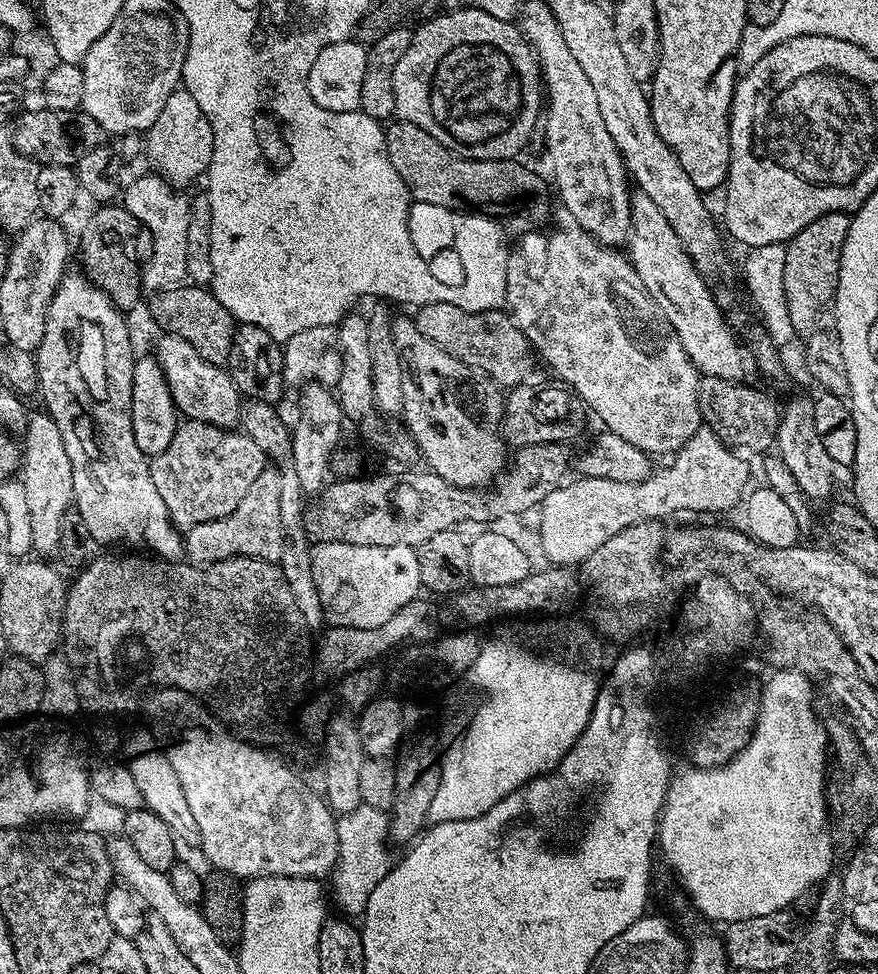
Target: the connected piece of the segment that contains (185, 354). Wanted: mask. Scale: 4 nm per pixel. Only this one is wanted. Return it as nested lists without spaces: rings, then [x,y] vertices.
[[[171,334],[161,337],[154,349],[154,355],[162,366],[162,374],[166,374],[166,382],[170,386],[177,413],[181,417],[213,424],[219,428],[235,429],[241,423],[242,394],[236,389],[230,373],[221,365],[206,362],[206,358],[202,358],[194,350],[194,346],[186,342],[186,338]]]

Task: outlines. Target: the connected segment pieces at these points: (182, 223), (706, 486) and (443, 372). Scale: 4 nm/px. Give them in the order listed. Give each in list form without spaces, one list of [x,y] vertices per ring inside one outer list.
[[[155,174],[127,181],[122,192],[122,206],[152,235],[152,257],[142,268],[142,288],[145,293],[165,292],[167,288],[181,287],[188,280],[186,270],[186,232],[189,225],[189,197]]]
[[[701,426],[671,457],[669,468],[653,471],[642,482],[610,482],[606,478],[572,478],[560,485],[558,490],[546,494],[544,503],[539,505],[540,540],[548,548],[584,548],[591,550],[602,546],[609,538],[614,538],[618,530],[637,524],[643,520],[660,520],[672,516],[675,512],[724,512],[732,508],[745,495],[744,487],[748,484],[748,468],[744,465],[745,457],[725,446],[707,426]]]
[[[397,315],[392,321],[394,342],[404,363],[404,406],[402,417],[408,423],[407,435],[416,443],[417,453],[429,469],[437,472],[446,482],[459,488],[487,488],[504,471],[510,460],[510,448],[504,439],[502,425],[506,396],[501,385],[494,383],[482,370],[466,366],[454,354],[442,346],[430,342],[426,334],[416,329],[416,321],[411,315]]]

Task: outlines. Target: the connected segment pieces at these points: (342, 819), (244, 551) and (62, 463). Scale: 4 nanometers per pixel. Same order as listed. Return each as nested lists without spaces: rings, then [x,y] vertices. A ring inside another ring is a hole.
[[[361,806],[352,813],[341,815],[336,821],[336,829],[338,858],[330,881],[332,880],[333,886],[336,887],[336,904],[344,911],[341,913],[356,918],[366,910],[366,902],[370,902],[370,894],[374,894],[374,886],[378,886],[382,870],[387,869],[390,864],[390,816],[387,811],[373,811],[367,806]]]
[[[265,467],[254,486],[246,490],[246,498],[226,518],[202,522],[187,529],[183,537],[187,559],[201,566],[229,560],[235,556],[249,556],[259,560],[279,561],[282,554],[282,521],[281,521],[281,473],[275,467]]]
[[[33,411],[28,418],[28,429],[22,437],[22,483],[26,490],[26,503],[30,510],[30,538],[32,552],[40,558],[55,557],[60,551],[60,535],[64,525],[64,516],[73,507],[72,491],[74,490],[74,474],[70,466],[70,457],[66,455],[66,445],[62,442],[62,434],[58,434],[58,426],[47,411]]]

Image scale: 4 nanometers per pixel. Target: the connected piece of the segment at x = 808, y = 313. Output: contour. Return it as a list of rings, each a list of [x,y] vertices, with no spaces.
[[[827,212],[814,218],[810,226],[798,230],[796,237],[786,245],[786,306],[790,309],[790,322],[797,334],[807,334],[818,314],[833,303],[838,286],[842,246],[846,242],[851,221],[849,213]]]

